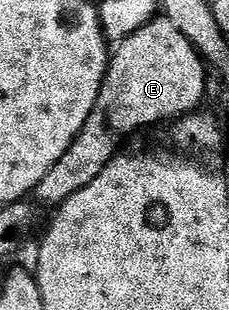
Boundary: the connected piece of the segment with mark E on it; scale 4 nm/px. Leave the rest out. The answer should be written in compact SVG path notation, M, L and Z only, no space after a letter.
M157 17L142 25L138 33L126 37L115 44L108 61L108 72L98 101L86 117L86 125L78 133L76 140L66 149L66 153L42 177L36 186L34 199L37 204L59 209L74 193L82 193L94 177L110 165L110 161L121 154L124 142L131 135L139 133L143 127L184 118L201 110L204 90L208 87L206 64L200 58L196 47L178 33L175 25L163 17Z

